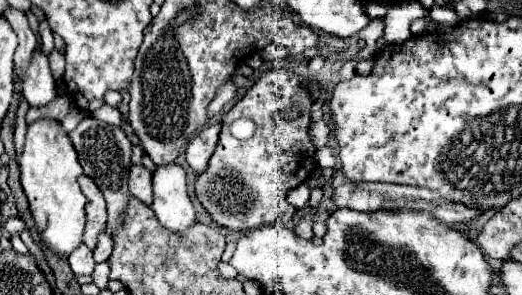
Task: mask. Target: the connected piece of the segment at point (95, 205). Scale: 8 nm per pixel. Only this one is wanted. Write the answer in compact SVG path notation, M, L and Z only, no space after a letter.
M82 175L78 179L88 203L86 203L86 231L84 231L84 243L88 249L94 249L96 243L98 243L98 235L104 231L106 227L106 201L104 201L104 195L102 191L96 187L96 183Z

